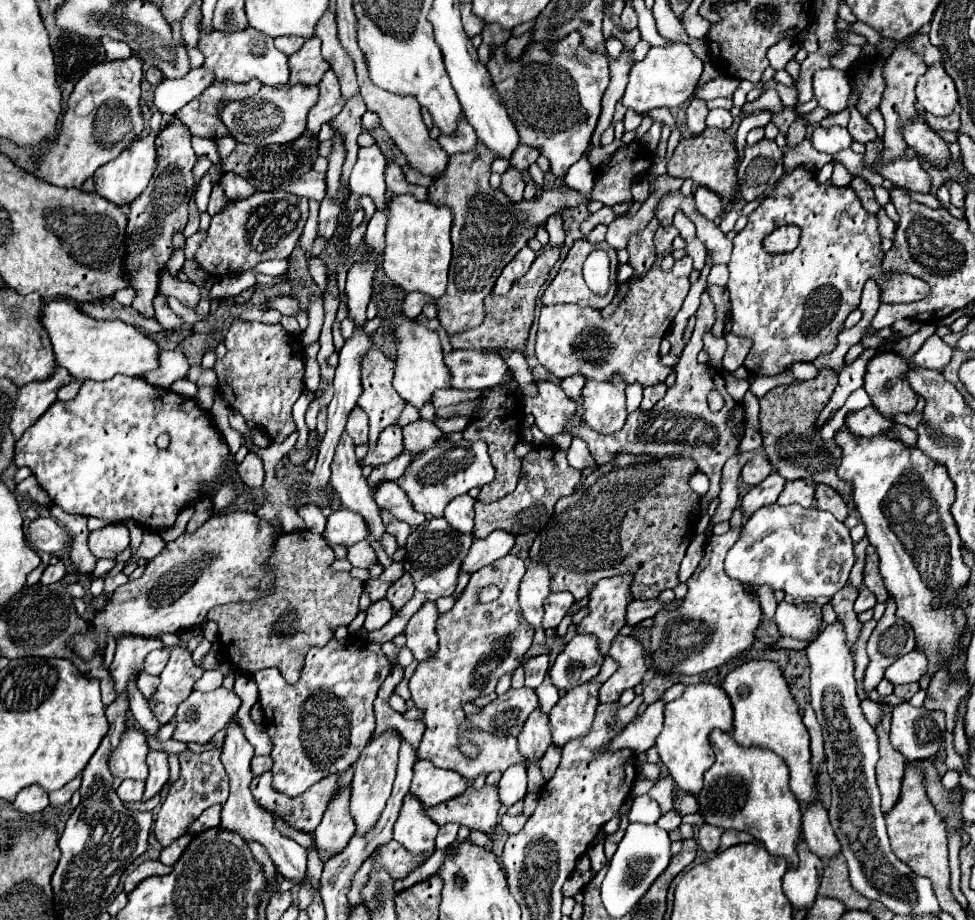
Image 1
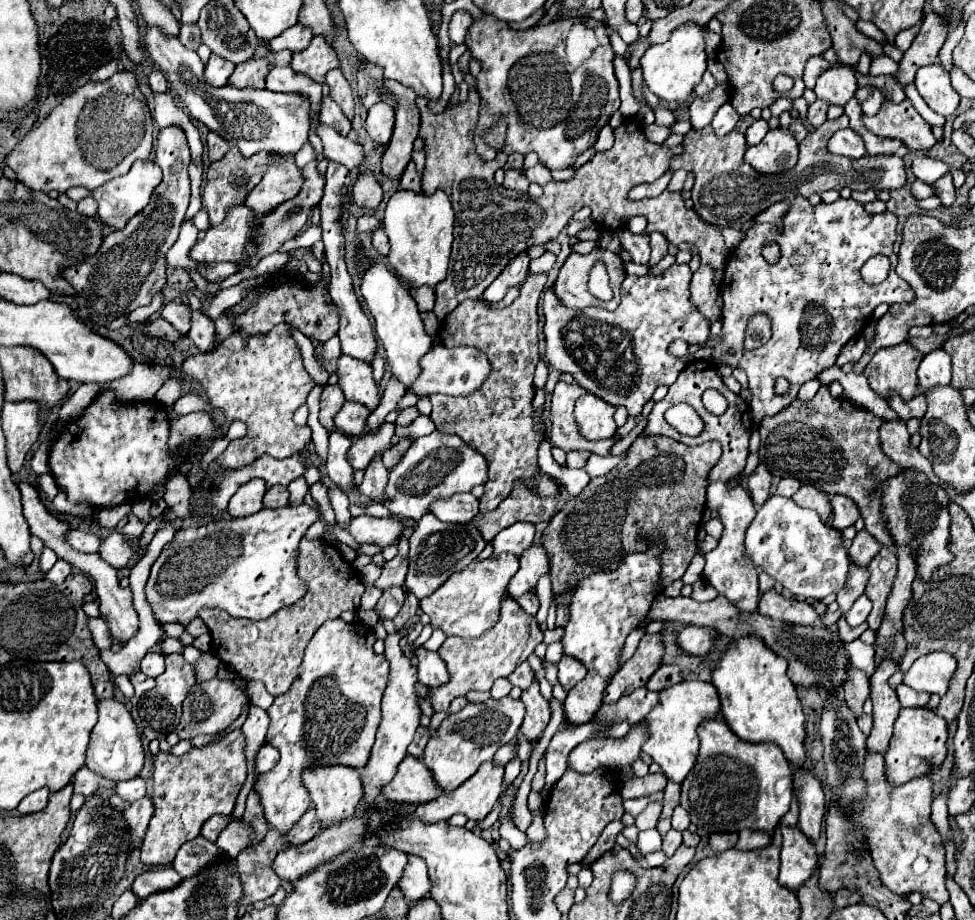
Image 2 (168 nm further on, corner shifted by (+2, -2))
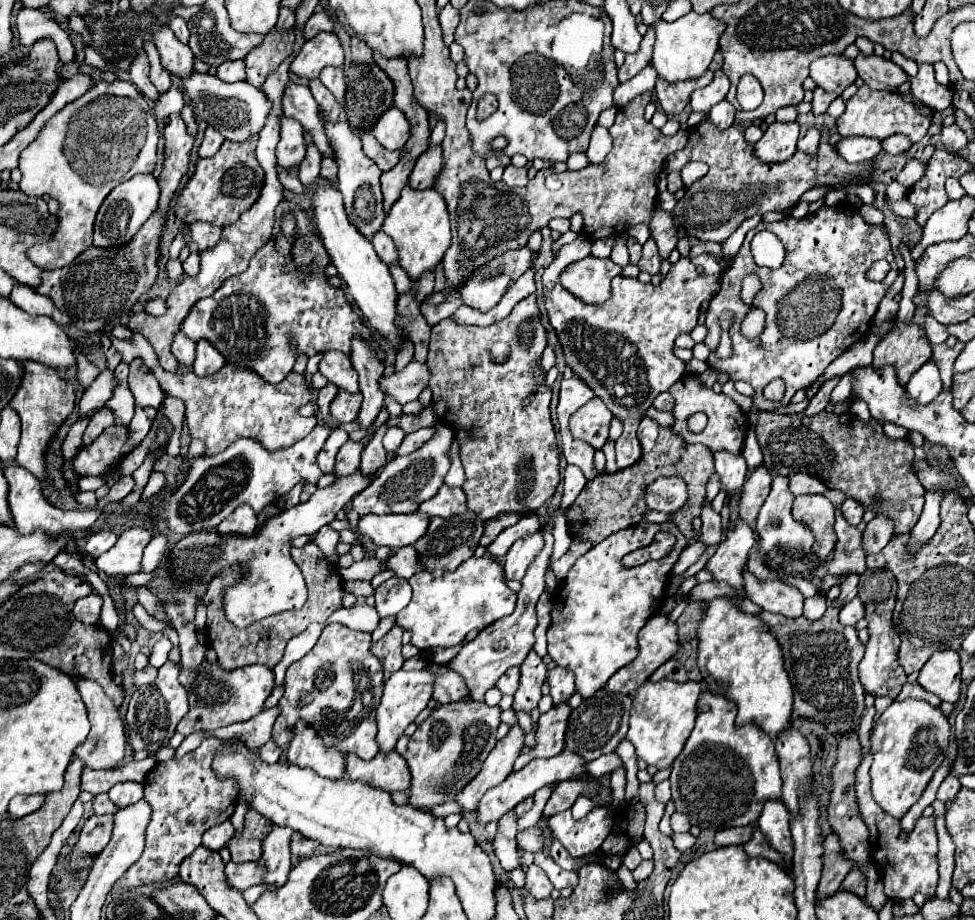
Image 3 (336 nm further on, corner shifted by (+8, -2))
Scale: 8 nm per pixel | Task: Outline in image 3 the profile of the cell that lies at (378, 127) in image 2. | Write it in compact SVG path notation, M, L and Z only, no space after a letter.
M390 108L382 120L376 122L372 136L386 148L386 150L400 150L412 134L412 126L406 120L404 112L398 108Z

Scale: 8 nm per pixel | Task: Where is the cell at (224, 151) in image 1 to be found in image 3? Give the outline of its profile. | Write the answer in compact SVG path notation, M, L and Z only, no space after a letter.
M208 126L208 128L206 128L206 134L204 134L204 140L202 140L200 148L198 148L200 158L210 158L210 156L214 156L214 154L218 152L218 148L222 146L222 142L224 142L222 134L220 134L218 130L214 130L212 126Z

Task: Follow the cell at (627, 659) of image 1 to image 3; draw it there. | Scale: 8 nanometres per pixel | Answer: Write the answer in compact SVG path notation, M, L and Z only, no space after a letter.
M654 614L646 626L640 630L638 634L638 644L640 644L640 654L634 662L630 662L628 666L620 668L608 682L606 682L606 690L608 692L620 692L620 694L632 694L636 690L636 686L644 684L652 672L662 666L664 662L668 662L676 652L678 652L678 634L676 634L676 622L670 622L666 614Z

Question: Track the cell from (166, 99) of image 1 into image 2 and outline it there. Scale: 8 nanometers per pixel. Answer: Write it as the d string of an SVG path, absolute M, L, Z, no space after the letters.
M212 54L206 68L204 68L204 80L210 84L210 86L224 86L228 76L232 74L234 70L234 64Z

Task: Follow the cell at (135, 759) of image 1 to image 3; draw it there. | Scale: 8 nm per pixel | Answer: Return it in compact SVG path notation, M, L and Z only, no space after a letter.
M74 676L76 680L76 688L86 704L86 710L88 710L88 718L92 722L92 730L86 738L86 742L82 742L74 754L88 766L88 768L102 768L102 770L110 770L114 766L120 766L122 764L122 758L124 758L124 748L126 748L126 734L124 734L124 722L118 714L118 708L114 706L114 702L110 698L106 698L104 690L92 682L92 680L86 680L82 676Z

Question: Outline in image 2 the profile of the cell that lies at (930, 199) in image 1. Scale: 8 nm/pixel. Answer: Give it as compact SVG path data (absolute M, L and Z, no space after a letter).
M780 128L776 130L770 130L764 140L756 146L750 146L746 150L746 156L744 156L744 162L748 162L754 170L758 170L760 174L782 174L782 172L788 172L796 166L798 162L798 142L794 140L794 136L790 132L782 132Z

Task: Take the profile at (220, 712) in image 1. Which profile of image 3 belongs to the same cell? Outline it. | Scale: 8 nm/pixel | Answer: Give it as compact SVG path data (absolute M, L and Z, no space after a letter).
M204 660L198 668L180 670L180 684L186 688L190 698L190 710L180 720L178 732L188 736L192 732L212 732L220 726L228 726L234 722L246 722L262 712L266 698L274 690L274 672L268 666L252 664L244 668L224 670L218 662Z

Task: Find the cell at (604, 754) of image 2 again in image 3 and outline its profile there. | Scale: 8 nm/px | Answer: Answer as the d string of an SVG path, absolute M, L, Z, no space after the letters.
M570 750L560 752L558 756L550 758L550 760L532 760L530 764L526 764L522 770L512 772L504 782L500 782L498 786L494 786L492 790L488 790L476 808L478 814L478 824L488 824L488 822L498 822L508 810L512 810L518 802L526 800L528 796L532 796L536 790L540 790L542 786L554 784L554 782L562 782L562 780L572 780L572 778L580 778L582 774L586 774L584 770L582 758L574 758L574 754L570 754Z

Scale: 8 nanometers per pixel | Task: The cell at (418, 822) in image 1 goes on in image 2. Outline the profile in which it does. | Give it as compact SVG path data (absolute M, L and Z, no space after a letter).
M408 854L408 864L406 864L404 876L400 878L398 886L410 904L430 894L430 880L428 880L424 858L416 854Z

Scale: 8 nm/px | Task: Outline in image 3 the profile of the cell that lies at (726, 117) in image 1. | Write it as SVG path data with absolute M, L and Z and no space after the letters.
M722 100L710 108L708 118L710 118L710 122L714 122L714 126L718 126L720 130L726 130L734 122L734 112L736 112L736 108L728 100Z

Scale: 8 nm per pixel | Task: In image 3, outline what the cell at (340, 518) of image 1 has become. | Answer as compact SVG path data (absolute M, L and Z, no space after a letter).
M390 514L390 516L370 516L360 518L360 532L368 534L376 546L388 546L398 550L420 540L430 524L430 516L414 514Z

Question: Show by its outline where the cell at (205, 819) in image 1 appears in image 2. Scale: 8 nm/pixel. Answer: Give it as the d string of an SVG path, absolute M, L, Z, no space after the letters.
M212 816L212 818L208 818L206 822L204 822L204 826L202 826L202 836L204 838L208 838L208 840L212 840L212 842L216 842L216 838L218 838L218 834L220 834L220 830L224 828L224 824L226 824L226 820L228 820L228 816Z

